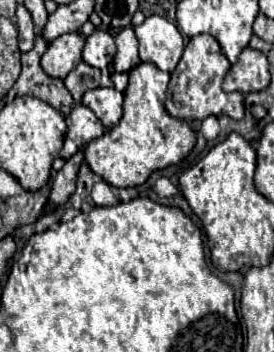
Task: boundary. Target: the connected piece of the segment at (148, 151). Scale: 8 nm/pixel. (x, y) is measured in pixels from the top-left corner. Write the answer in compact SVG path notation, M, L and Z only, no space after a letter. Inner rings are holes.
M139 63L129 71L129 85L125 89L123 117L103 137L91 141L85 147L85 161L95 175L113 187L137 187L143 185L157 169L181 163L195 147L193 129L181 119L171 117L165 107L165 91L169 73L153 67L153 63Z

